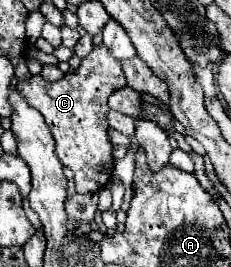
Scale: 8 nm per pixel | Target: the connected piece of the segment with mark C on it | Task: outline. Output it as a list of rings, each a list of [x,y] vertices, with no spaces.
[[[103,44],[95,46],[83,58],[83,62],[81,62],[81,66],[76,70],[76,73],[73,72],[71,74],[71,72],[67,72],[57,82],[47,82],[41,76],[31,76],[27,82],[25,80],[17,80],[17,88],[25,94],[25,98],[29,100],[29,104],[43,114],[47,126],[51,128],[51,134],[55,138],[55,154],[59,156],[59,160],[61,160],[63,166],[69,166],[73,170],[73,174],[75,174],[73,180],[75,180],[77,194],[97,192],[103,186],[107,186],[107,182],[111,180],[111,172],[113,172],[111,150],[113,150],[113,144],[107,138],[107,110],[109,110],[107,98],[109,98],[109,94],[113,90],[123,88],[123,86],[127,86],[127,82],[125,82],[121,64],[119,64],[119,60],[115,60],[109,54],[109,50]]]

